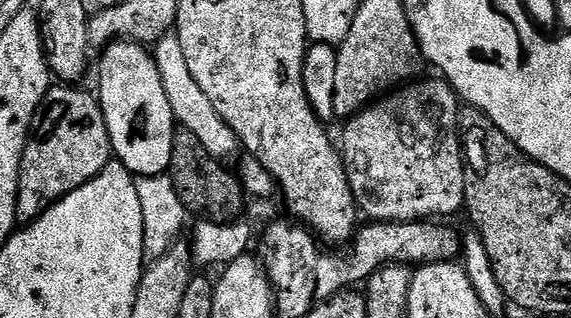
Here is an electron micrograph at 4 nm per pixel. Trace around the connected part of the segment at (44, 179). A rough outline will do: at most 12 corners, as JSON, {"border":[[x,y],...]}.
{"border":[[52,86],[22,150],[16,219],[37,220],[113,159],[104,111]]}

